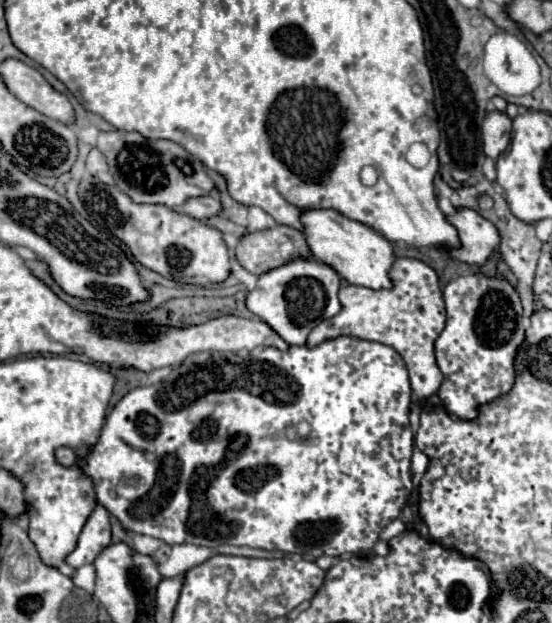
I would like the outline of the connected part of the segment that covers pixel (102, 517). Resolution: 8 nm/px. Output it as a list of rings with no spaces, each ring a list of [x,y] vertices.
[[[98,505],[94,509],[94,513],[90,515],[90,521],[86,521],[78,545],[74,549],[74,553],[70,553],[70,557],[66,559],[68,565],[72,565],[74,569],[86,565],[86,563],[94,563],[94,559],[110,545],[110,521],[108,521],[108,511],[102,509],[102,505]]]

